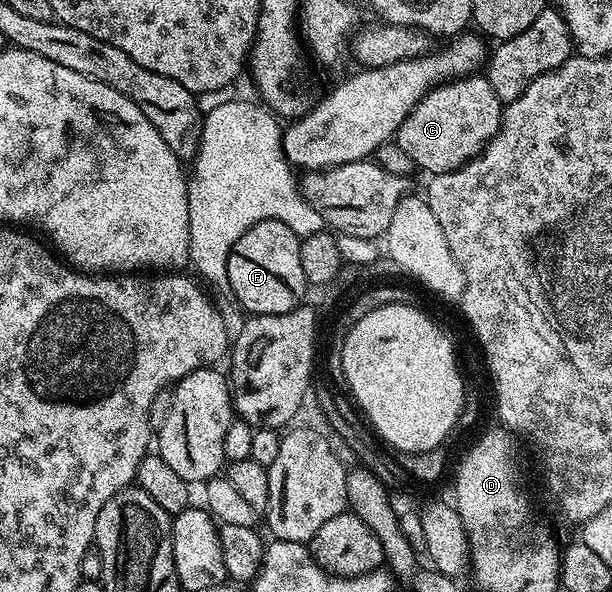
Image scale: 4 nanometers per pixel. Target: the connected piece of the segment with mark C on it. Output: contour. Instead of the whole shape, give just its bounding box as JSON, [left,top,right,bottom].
[394,73,502,175]

